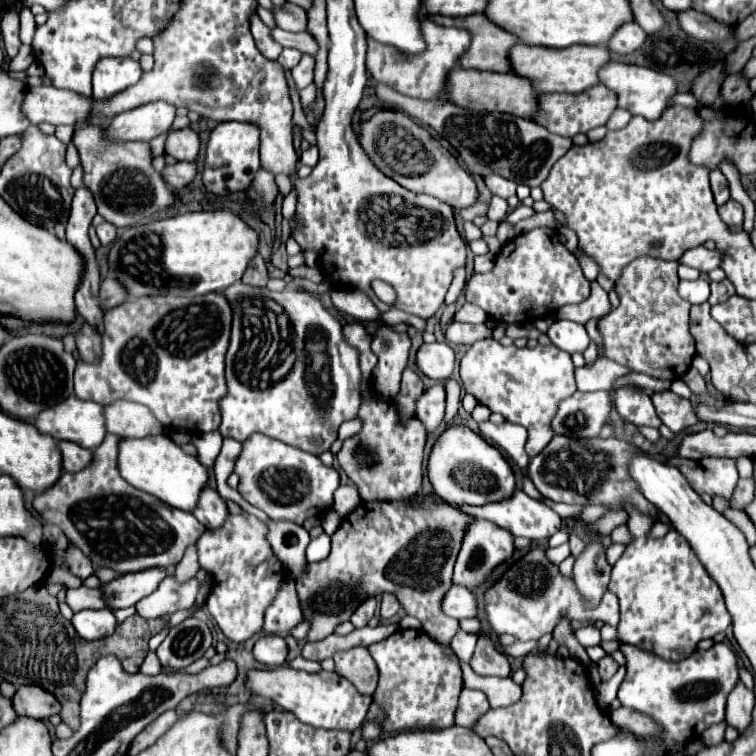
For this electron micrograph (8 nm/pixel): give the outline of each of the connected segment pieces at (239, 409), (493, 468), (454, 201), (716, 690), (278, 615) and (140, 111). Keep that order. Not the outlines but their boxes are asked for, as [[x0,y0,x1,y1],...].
[[219,281,363,455],[427,425,515,505],[357,109,477,211],[619,643,739,749],[263,577,303,633],[105,101,175,143]]

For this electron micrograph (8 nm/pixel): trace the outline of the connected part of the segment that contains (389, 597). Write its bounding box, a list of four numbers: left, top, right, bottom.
[381,593,401,619]

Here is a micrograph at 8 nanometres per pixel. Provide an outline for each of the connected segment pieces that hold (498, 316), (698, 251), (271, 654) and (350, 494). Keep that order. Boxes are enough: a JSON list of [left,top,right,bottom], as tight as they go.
[[465,227,589,323],[679,245,719,273],[253,635,287,667],[333,485,361,517]]

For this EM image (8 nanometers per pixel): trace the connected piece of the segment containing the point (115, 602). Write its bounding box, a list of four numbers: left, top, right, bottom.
[101,569,165,611]

